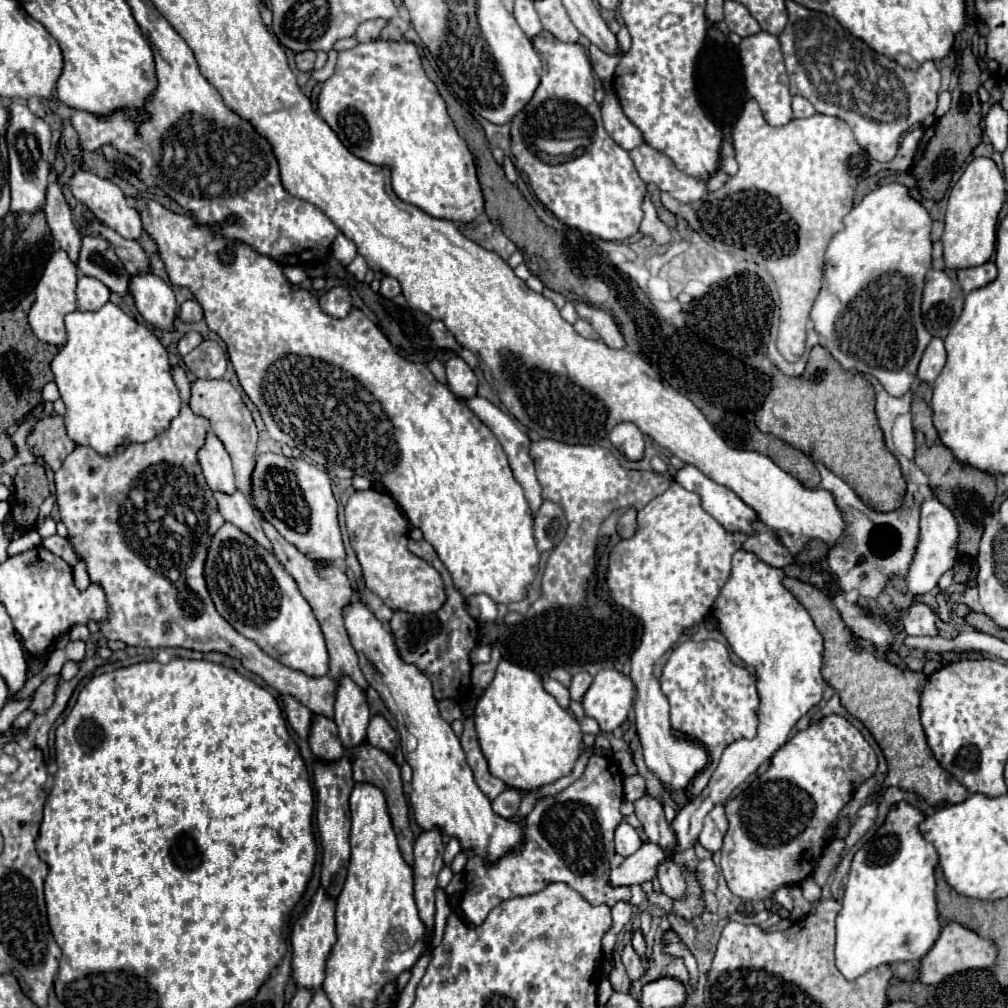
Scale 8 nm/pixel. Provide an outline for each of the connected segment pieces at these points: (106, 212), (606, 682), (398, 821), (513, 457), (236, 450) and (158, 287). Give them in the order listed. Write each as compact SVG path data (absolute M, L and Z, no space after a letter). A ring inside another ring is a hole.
M78 170L74 174L74 178L70 180L70 190L76 200L80 200L86 208L90 208L98 220L102 220L106 226L116 230L122 238L140 240L140 236L144 234L140 212L136 210L134 202L114 182L110 182L106 178L98 178L96 174L90 174L86 170Z
M600 670L582 698L584 714L600 724L600 732L616 730L632 708L632 678L618 670Z
M364 742L362 746L358 746L354 752L352 752L352 770L354 770L354 780L356 782L366 782L366 784L372 784L372 786L378 786L382 792L384 792L384 798L386 798L386 804L388 804L388 814L390 814L390 820L392 820L392 826L394 826L394 832L396 832L396 838L398 838L398 846L400 846L400 852L404 856L404 860L412 866L414 858L412 858L412 842L414 842L414 836L412 836L412 830L410 830L410 822L408 822L408 804L406 804L406 798L404 798L404 792L402 792L402 778L400 778L400 768L398 764L382 750L370 746L368 742Z
M474 396L474 398L466 400L466 404L468 404L468 408L494 432L494 436L496 436L498 442L502 444L502 448L504 448L504 452L506 452L506 456L508 456L508 464L510 464L510 468L512 468L512 474L514 474L514 478L520 482L520 486L524 488L524 494L526 494L526 500L528 500L528 504L530 504L532 514L536 514L536 512L540 510L540 506L542 506L542 496L540 496L542 490L540 490L538 478L536 478L536 474L534 474L534 464L532 464L532 460L530 460L530 456L528 456L528 454L530 454L530 438L526 436L524 430L520 430L520 428L510 420L508 414L504 414L498 406L490 404L486 398Z
M196 380L192 384L190 408L192 408L192 412L210 420L212 432L220 438L220 442L224 444L224 448L228 450L228 454L232 458L236 488L252 500L252 496L250 496L250 474L254 470L258 432L256 432L254 418L252 418L250 410L246 408L246 402L242 400L242 394L238 394L238 390L228 380Z
M154 274L134 276L130 282L130 294L138 306L138 312L154 328L168 332L174 330L176 320L176 300L170 284Z

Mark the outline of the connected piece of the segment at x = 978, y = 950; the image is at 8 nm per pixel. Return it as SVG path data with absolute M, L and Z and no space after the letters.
M950 922L948 926L944 926L934 948L920 960L920 982L938 984L946 976L956 974L956 972L964 972L964 970L972 970L972 968L988 968L996 962L996 954L998 954L998 948L992 940L978 936L976 932L964 928L956 922Z

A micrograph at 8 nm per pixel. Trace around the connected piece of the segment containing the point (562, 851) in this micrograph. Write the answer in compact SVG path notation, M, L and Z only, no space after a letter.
M594 754L584 774L564 792L540 800L528 814L524 834L526 844L506 854L494 864L470 856L464 868L466 890L460 908L468 922L480 926L488 912L500 902L524 894L536 894L552 882L564 882L592 906L614 906L618 900L630 900L630 888L612 888L608 884L610 860L614 858L614 830L622 822L620 802L622 774L614 762Z

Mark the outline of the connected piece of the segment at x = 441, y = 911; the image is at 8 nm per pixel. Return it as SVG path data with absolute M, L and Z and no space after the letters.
M436 890L436 930L434 930L434 942L432 942L432 948L442 940L442 934L444 934L444 926L446 926L446 918L450 914L450 908L448 908L448 902L446 902L446 894L444 890Z

